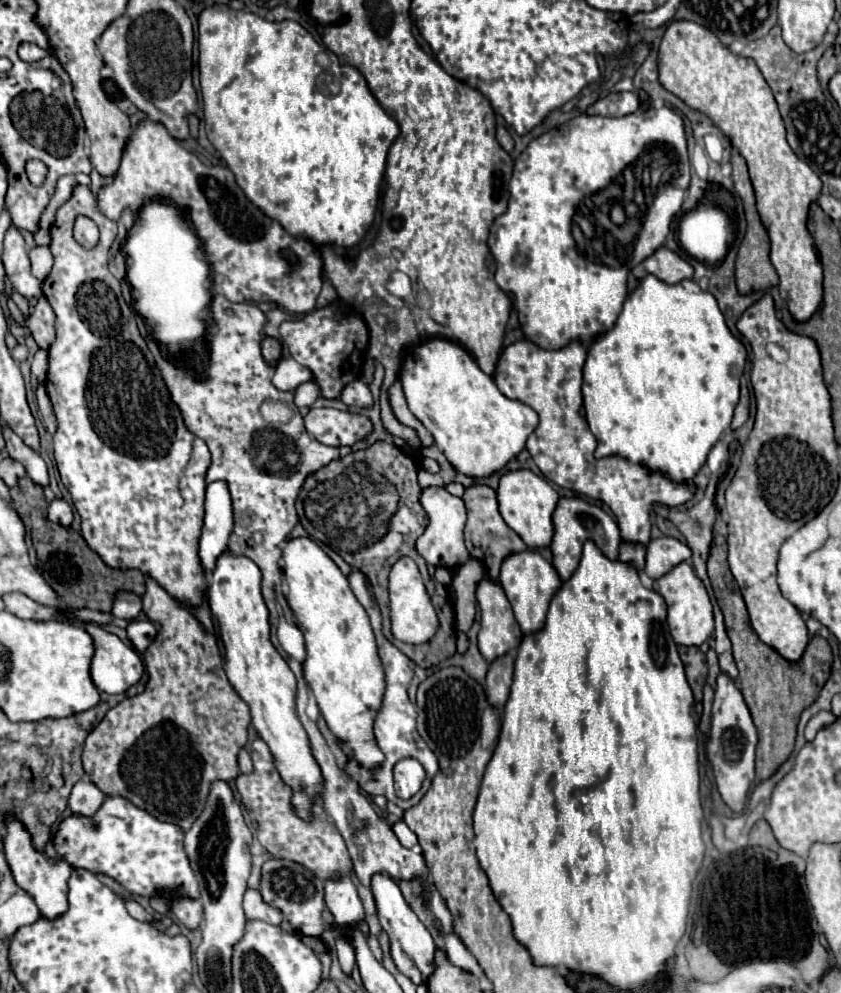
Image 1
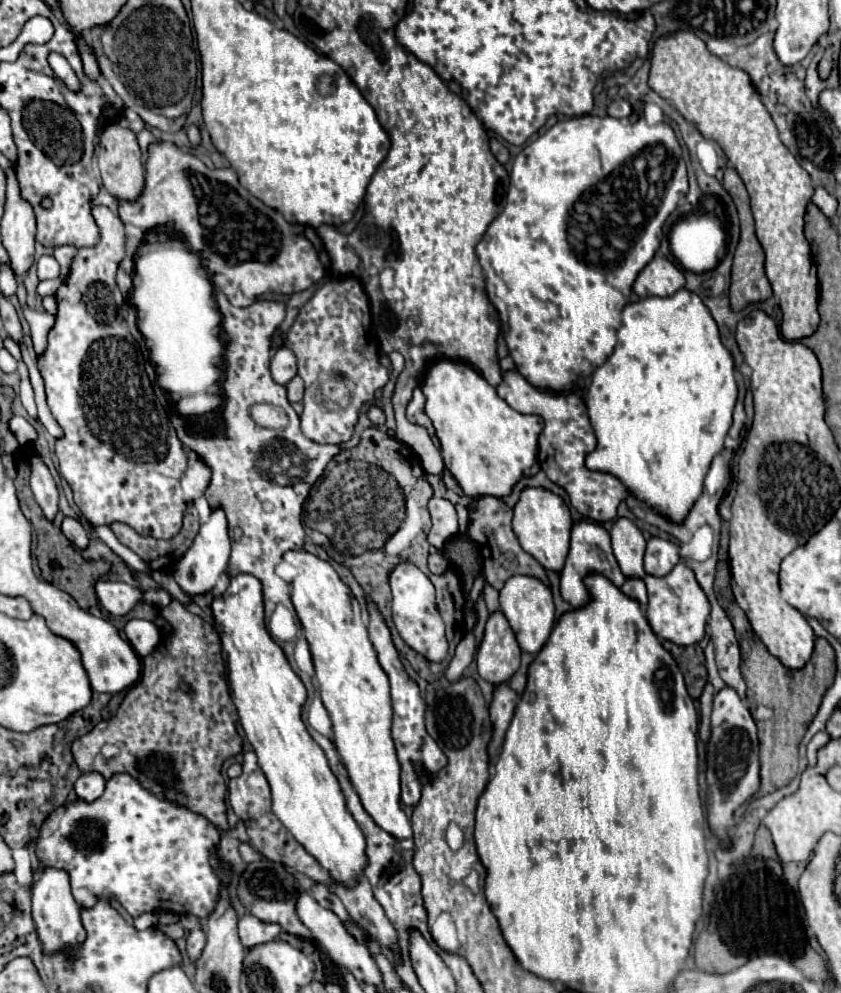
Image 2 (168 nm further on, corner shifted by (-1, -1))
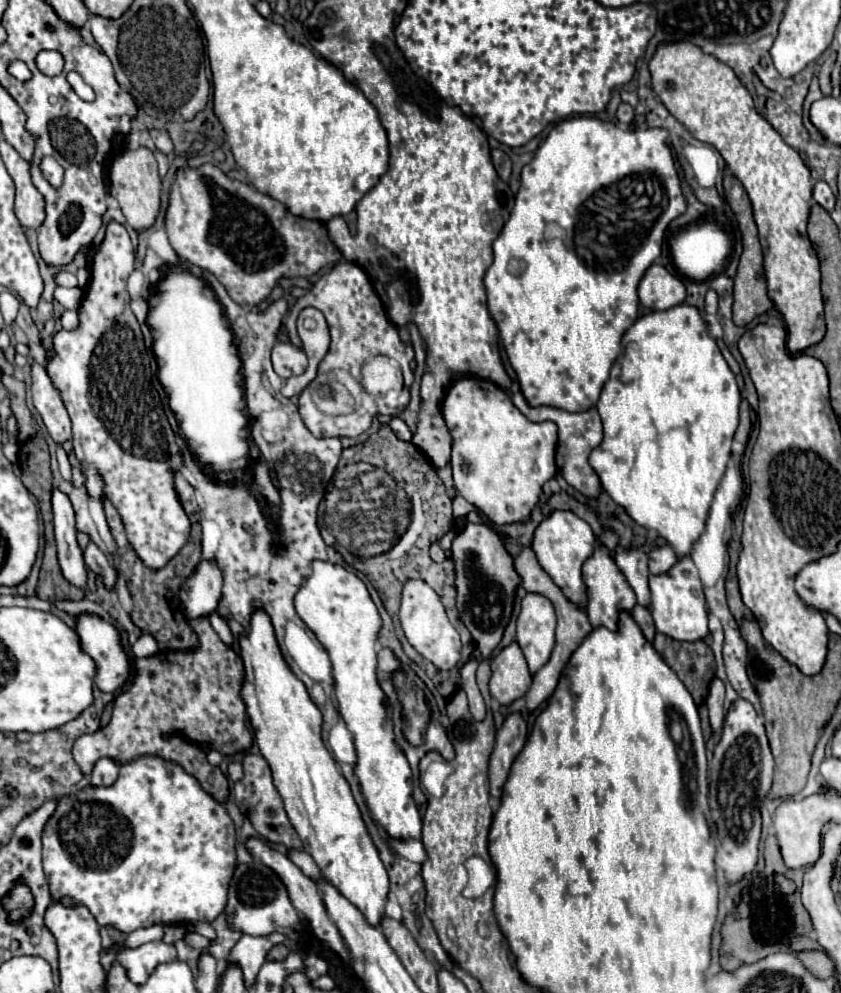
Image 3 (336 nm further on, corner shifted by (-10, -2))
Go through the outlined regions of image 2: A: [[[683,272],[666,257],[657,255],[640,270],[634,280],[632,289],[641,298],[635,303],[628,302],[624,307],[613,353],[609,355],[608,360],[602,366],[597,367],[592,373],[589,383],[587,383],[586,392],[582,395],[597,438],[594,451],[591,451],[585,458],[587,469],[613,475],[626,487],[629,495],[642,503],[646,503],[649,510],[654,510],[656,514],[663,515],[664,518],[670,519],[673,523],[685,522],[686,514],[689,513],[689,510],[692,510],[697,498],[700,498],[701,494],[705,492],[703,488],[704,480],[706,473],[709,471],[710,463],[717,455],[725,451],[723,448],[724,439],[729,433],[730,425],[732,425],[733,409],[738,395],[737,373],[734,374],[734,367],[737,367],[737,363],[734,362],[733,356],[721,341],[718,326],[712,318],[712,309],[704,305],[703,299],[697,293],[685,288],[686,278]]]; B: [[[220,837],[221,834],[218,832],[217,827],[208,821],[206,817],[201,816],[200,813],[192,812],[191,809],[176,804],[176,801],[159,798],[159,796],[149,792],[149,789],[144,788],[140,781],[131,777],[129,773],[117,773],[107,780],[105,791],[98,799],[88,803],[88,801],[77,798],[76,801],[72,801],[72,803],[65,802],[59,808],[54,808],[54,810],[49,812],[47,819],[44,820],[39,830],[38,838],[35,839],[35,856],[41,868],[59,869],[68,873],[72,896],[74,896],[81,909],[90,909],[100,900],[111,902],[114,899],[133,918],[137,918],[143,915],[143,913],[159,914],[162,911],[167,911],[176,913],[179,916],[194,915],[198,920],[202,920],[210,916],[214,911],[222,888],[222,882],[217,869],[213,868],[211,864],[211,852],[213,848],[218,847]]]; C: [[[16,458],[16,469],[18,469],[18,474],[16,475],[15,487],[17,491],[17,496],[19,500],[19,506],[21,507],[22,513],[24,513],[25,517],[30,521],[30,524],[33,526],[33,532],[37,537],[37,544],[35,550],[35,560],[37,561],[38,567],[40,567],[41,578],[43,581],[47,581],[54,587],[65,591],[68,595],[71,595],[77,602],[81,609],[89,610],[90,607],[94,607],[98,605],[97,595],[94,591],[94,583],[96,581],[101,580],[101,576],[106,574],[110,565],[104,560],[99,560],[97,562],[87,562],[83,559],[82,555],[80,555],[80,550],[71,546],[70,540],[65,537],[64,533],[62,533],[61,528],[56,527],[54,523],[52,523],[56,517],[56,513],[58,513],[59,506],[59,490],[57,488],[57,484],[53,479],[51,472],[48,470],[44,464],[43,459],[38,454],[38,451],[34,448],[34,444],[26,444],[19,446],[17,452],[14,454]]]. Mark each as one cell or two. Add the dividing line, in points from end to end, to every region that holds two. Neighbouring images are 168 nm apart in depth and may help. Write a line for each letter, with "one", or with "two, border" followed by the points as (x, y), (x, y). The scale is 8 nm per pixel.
A: two, border (684, 288), (682, 287), (667, 296), (649, 295), (641, 298)
B: one
C: two, border (38, 456), (34, 455), (28, 462), (30, 466), (28, 483), (34, 500), (51, 522)

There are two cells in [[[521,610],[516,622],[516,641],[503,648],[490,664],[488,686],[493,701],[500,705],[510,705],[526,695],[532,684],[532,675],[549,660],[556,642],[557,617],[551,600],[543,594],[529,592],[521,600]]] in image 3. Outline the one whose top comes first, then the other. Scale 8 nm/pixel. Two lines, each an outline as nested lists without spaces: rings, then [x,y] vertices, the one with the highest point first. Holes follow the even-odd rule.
[[[536,592],[525,594],[520,605],[516,641],[534,675],[549,660],[555,646],[556,611],[549,598]]]
[[[517,641],[503,648],[490,664],[488,686],[493,701],[510,705],[526,695],[532,684],[532,674]]]

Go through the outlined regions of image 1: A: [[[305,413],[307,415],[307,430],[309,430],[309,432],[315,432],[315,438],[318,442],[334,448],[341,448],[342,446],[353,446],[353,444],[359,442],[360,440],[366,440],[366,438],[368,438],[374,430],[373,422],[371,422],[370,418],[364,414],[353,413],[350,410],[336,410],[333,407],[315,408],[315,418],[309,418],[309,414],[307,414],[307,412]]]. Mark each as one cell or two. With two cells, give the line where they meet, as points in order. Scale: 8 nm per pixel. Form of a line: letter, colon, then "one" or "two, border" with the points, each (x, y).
A: one

